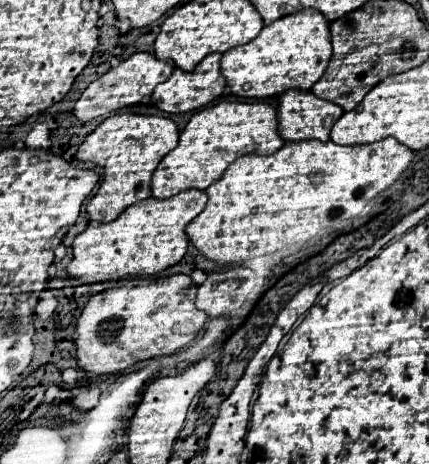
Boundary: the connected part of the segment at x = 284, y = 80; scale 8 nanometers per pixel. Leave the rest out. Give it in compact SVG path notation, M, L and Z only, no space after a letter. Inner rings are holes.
M305 9L305 11L293 13L293 15L285 15L283 19L277 19L271 25L265 25L253 41L227 51L221 57L221 73L235 95L245 97L245 99L265 99L265 97L281 95L289 89L309 91L315 85L315 81L325 73L329 59L331 59L329 23L325 21L325 17L321 13L317 13L313 9Z

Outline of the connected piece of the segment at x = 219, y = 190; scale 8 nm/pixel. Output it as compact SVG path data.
M391 137L359 147L341 147L333 141L323 143L317 139L309 139L285 143L273 155L245 155L233 161L223 173L221 181L213 183L205 191L209 197L207 207L187 225L187 239L205 259L223 265L269 255L287 247L301 247L321 229L357 217L363 211L365 203L369 203L373 197L377 197L383 189L391 187L399 179L411 159L413 151L409 151L409 147L401 145L397 139Z

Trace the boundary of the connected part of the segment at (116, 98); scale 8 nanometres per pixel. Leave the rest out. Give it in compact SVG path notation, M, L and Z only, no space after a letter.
M135 53L127 61L123 61L121 65L117 65L111 71L107 71L105 75L101 75L97 81L93 81L83 91L83 95L79 97L79 101L75 103L73 115L81 123L87 123L87 121L93 121L97 117L111 115L111 113L115 113L115 111L119 111L123 107L131 107L131 105L139 103L145 95L151 95L153 89L159 83L167 81L171 77L173 69L175 69L173 61L161 61L161 59L153 57L151 53Z

